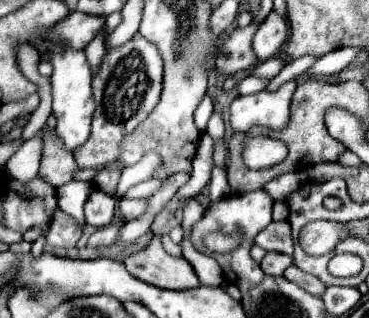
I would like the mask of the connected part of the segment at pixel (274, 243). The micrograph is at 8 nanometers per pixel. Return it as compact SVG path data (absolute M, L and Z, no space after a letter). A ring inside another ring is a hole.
M287 221L271 223L265 227L257 237L255 243L265 251L277 251L285 255L293 255L293 239L291 239L291 227Z

